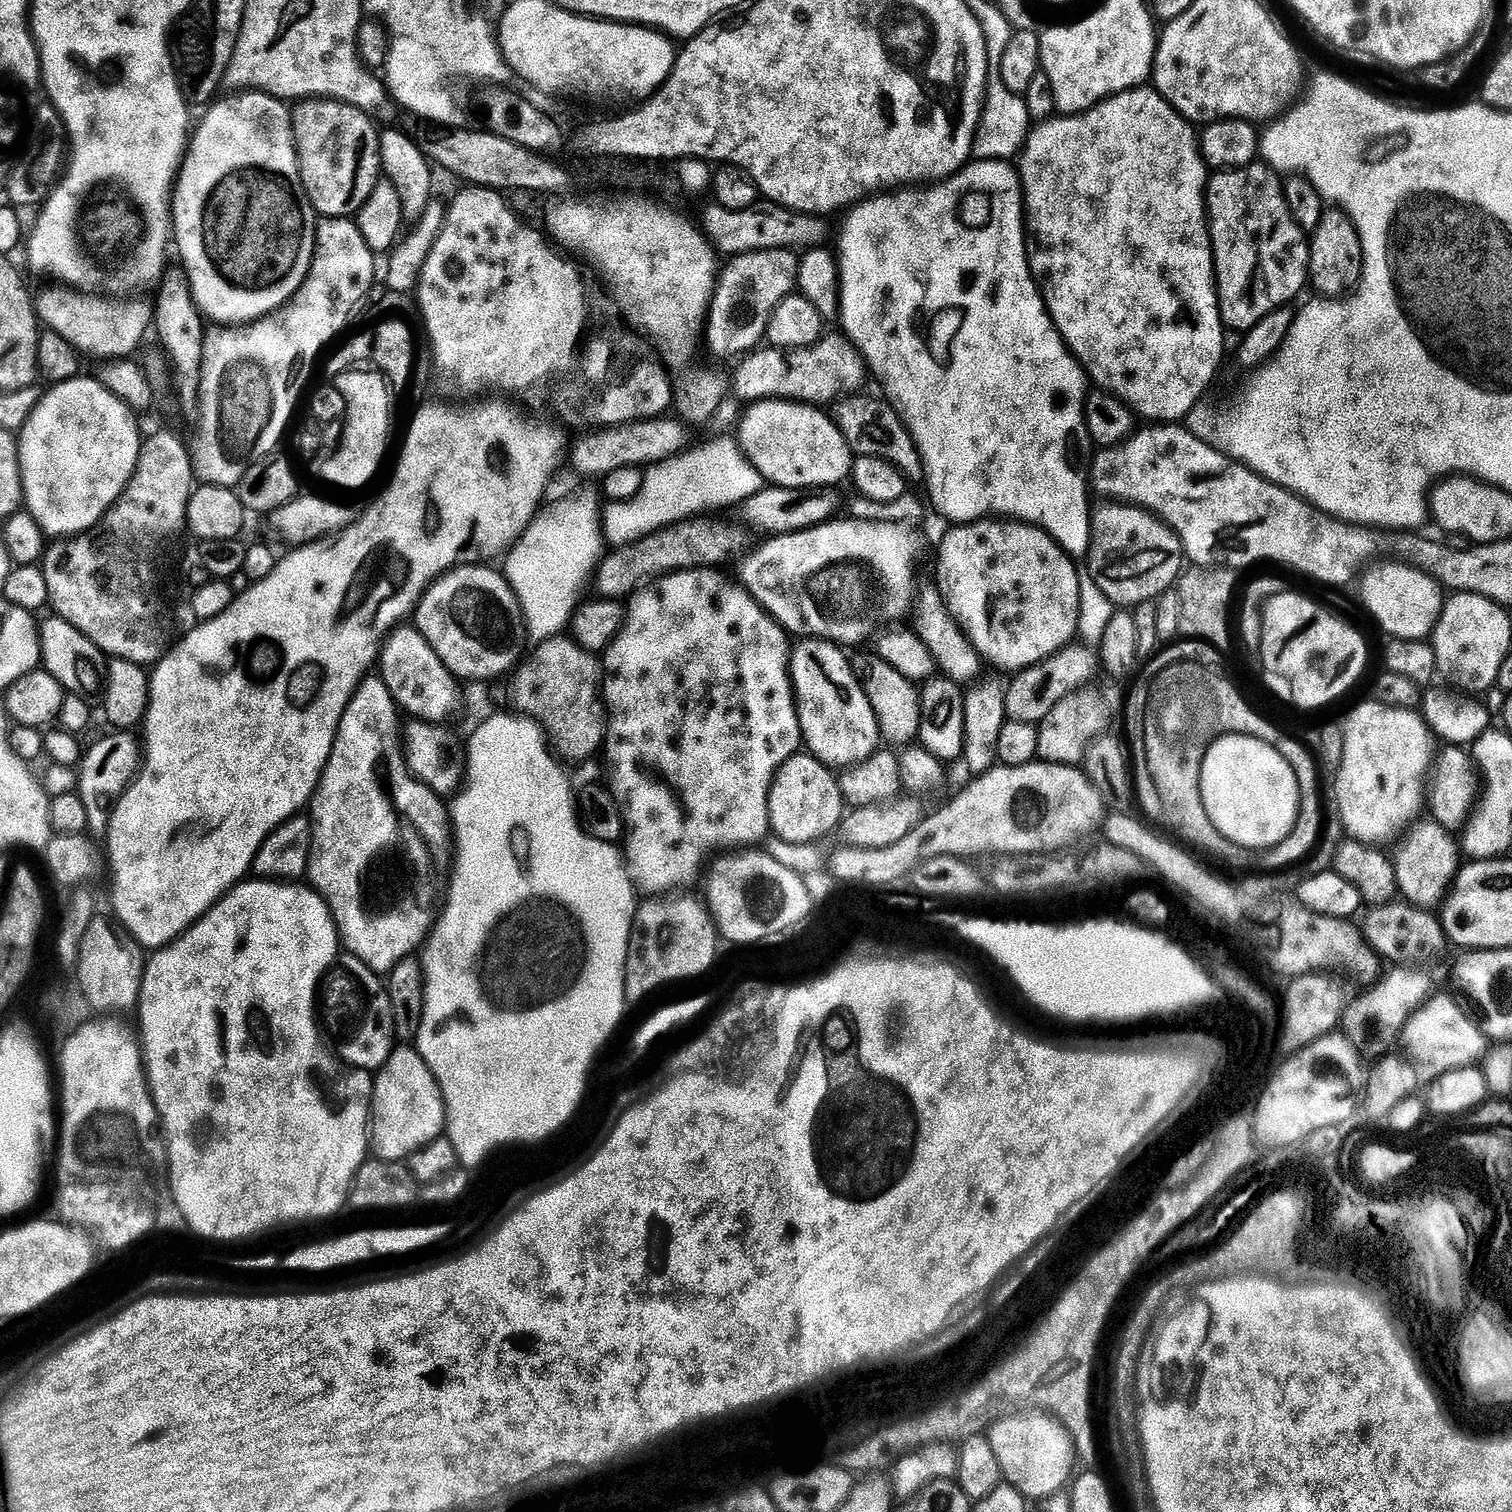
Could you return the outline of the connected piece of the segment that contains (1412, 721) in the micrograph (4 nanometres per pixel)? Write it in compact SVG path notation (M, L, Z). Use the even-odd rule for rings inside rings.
M1368 702L1368 704L1360 704L1345 720L1342 720L1342 731L1344 734L1344 753L1340 759L1340 767L1334 773L1336 779L1336 808L1340 811L1340 820L1344 823L1344 828L1349 837L1353 840L1360 840L1363 844L1373 846L1383 845L1383 840L1388 840L1392 835L1403 833L1417 819L1420 804L1422 808L1422 796L1420 800L1420 783L1425 783L1426 777L1429 775L1430 769L1434 764L1434 751L1432 752L1432 742L1434 736L1429 731L1428 725L1421 719L1415 711L1406 708L1392 708L1390 705L1377 704Z

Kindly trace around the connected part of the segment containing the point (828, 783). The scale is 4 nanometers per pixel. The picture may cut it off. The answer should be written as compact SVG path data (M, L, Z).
M811 754L791 756L783 766L776 771L772 785L768 790L768 822L774 836L788 843L815 845L815 840L828 836L841 827L846 815L844 795L840 793L840 781L834 775L833 769L816 759Z

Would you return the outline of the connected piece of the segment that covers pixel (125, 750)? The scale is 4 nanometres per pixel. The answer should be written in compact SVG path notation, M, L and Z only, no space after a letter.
M118 730L110 734L90 748L87 747L78 766L77 792L85 803L86 834L96 844L107 839L114 801L123 795L142 766L142 746L137 735L130 730Z

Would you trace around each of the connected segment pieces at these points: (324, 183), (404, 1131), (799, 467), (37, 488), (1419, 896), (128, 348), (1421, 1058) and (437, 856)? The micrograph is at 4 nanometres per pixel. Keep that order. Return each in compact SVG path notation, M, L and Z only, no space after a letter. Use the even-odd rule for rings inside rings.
M309 98L292 112L292 123L296 129L296 142L300 153L300 173L304 189L313 209L321 217L355 217L370 198L370 190L382 179L380 167L380 132L372 125L373 117L353 104L342 104L339 100Z
M396 1046L389 1060L375 1073L372 1085L372 1119L370 1121L370 1148L381 1160L404 1162L416 1151L427 1147L442 1136L446 1128L444 1095L422 1054L412 1046Z
M757 400L749 403L745 408L748 409L745 412L743 409L738 420L740 429L734 433L734 436L741 452L769 485L777 488L828 490L833 487L831 484L840 484L851 477L854 459L852 447L846 442L835 419L824 413L827 411L794 400Z
M81 374L75 380L70 382L62 382L61 384L53 384L45 391L42 399L38 402L38 406L34 406L34 410L30 414L30 418L24 423L24 427L18 433L18 447L20 450L20 473L22 474L22 486L24 487L24 503L26 511L38 522L38 526L44 531L45 537L48 538L76 538L81 534L91 533L95 524L99 525L104 517L111 512L116 501L124 495L128 489L128 484L132 481L132 476L136 472L136 463L140 457L140 446L142 443L142 435L140 436L140 428L136 425L137 417L131 408L126 407L112 391L99 379L92 378L87 380L87 375Z
M1431 818L1417 819L1403 833L1396 856L1391 857L1399 895L1414 907L1432 910L1443 901L1462 867L1458 844L1452 841L1453 833Z
M63 290L64 292L52 292L49 296L39 296L35 297L34 303L36 306L36 314L37 317L43 325L45 329L57 332L58 334L62 334L62 338L66 338L66 342L70 342L70 346L74 346L76 351L80 353L81 357L88 358L88 356L93 356L94 359L100 360L99 362L119 362L125 358L131 357L133 355L132 351L135 350L136 347L140 344L140 339L144 336L144 331L149 331L150 325L154 320L154 312L151 307L148 308L144 304L116 304L120 302L113 302L108 298L97 298L92 294L81 294L76 290Z
M1433 994L1408 1017L1402 1033L1403 1055L1424 1082L1437 1080L1452 1070L1475 1068L1484 1059L1489 1041L1455 995Z
M369 674L360 681L352 700L346 706L342 714L342 722L336 731L332 753L328 759L328 765L324 767L324 773L320 776L320 784L316 787L316 794L310 801L310 820L312 823L312 856L308 859L307 879L311 887L326 902L326 906L332 915L332 921L336 924L336 930L340 933L340 943L351 955L362 958L370 970L377 974L391 972L399 960L409 959L411 948L419 949L424 942L426 935L434 923L434 911L432 907L436 904L436 891L445 883L450 872L450 812L445 801L436 793L431 792L421 780L417 780L408 771L408 762L405 755L396 746L398 744L398 728L396 732L396 712L398 705L396 699L390 694L388 687L379 675ZM384 756L388 756L388 796L380 785L380 767L384 764Z

